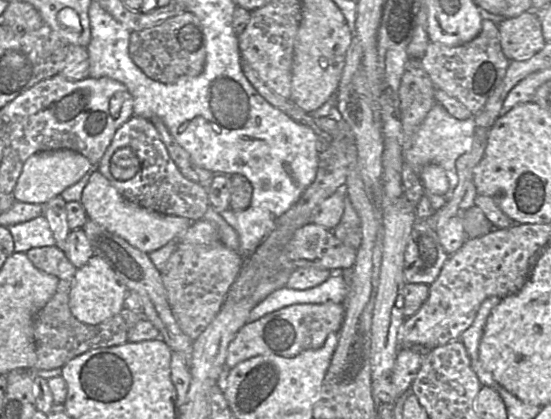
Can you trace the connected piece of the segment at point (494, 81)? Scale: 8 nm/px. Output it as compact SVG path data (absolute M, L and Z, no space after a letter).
M485 16L480 33L468 43L451 47L430 42L424 56L420 59L435 88L458 99L473 115L481 111L488 98L499 86L510 63L502 51L498 19L500 18Z

